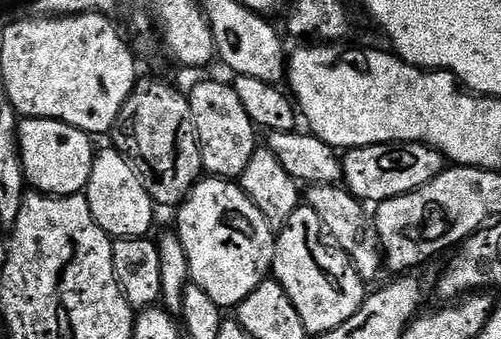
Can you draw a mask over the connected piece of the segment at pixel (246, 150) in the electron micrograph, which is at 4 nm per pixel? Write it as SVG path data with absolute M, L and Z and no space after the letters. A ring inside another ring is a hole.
M202 81L194 90L189 90L192 119L196 123L198 146L202 156L202 168L209 176L223 179L241 178L244 167L248 167L248 159L252 159L255 149L259 148L260 137L252 119L248 119L248 111L240 103L240 95L236 95L233 84L222 81Z

